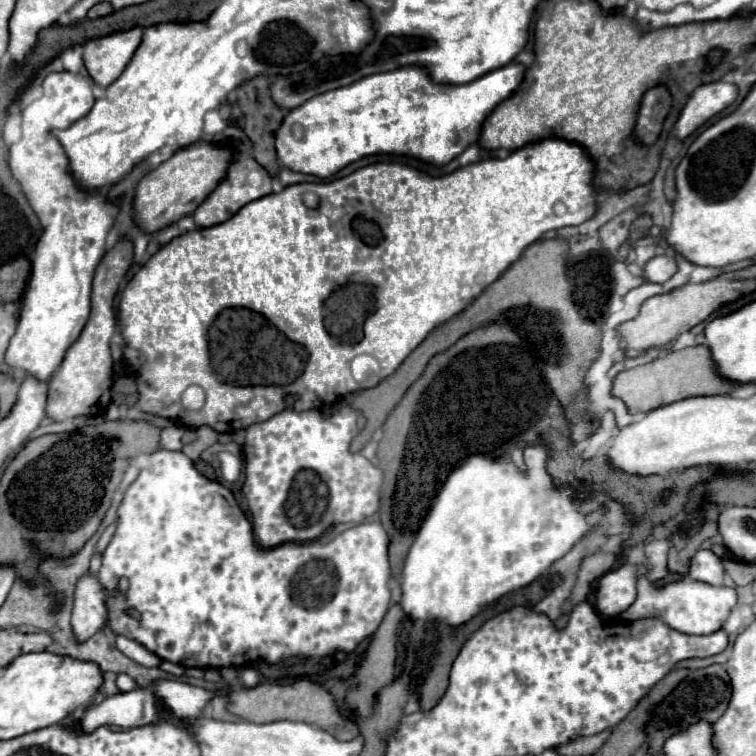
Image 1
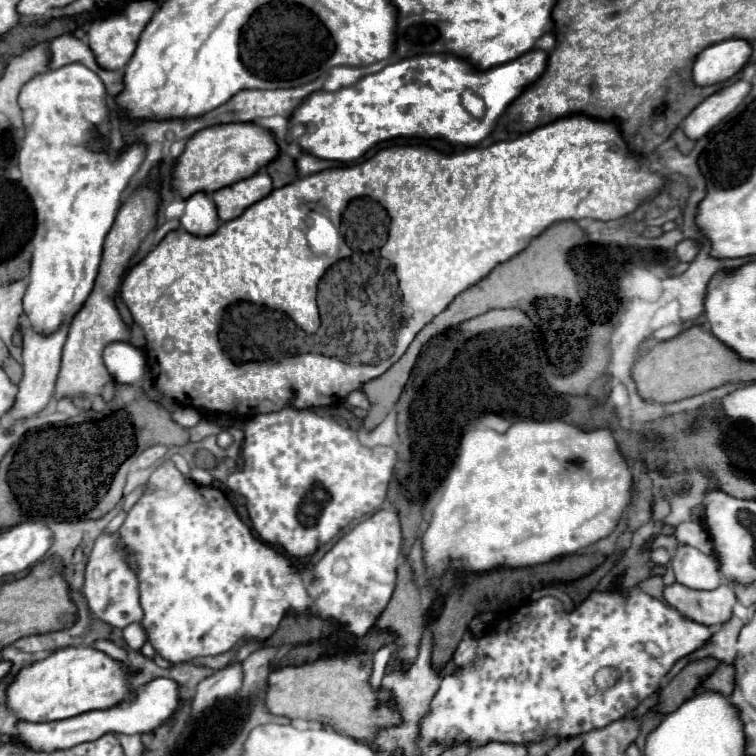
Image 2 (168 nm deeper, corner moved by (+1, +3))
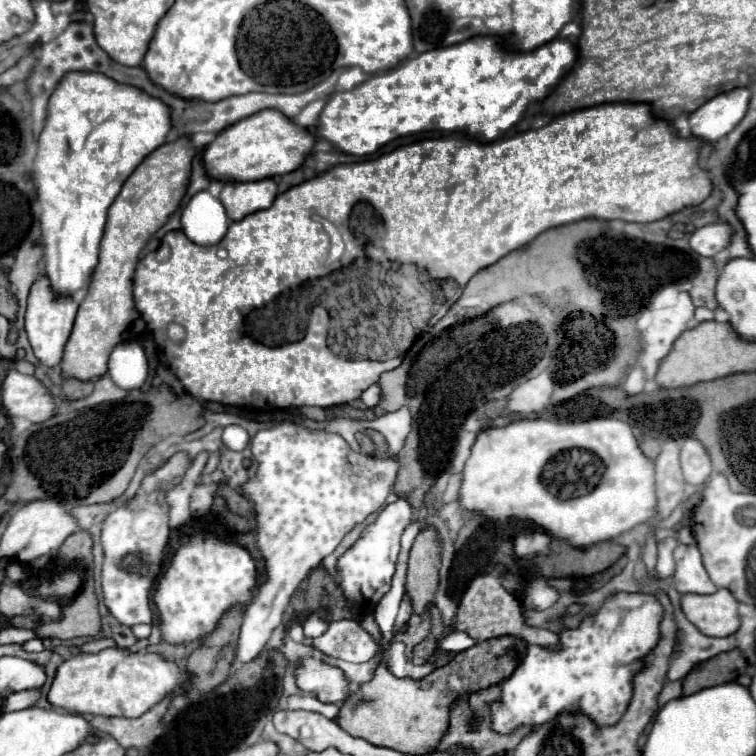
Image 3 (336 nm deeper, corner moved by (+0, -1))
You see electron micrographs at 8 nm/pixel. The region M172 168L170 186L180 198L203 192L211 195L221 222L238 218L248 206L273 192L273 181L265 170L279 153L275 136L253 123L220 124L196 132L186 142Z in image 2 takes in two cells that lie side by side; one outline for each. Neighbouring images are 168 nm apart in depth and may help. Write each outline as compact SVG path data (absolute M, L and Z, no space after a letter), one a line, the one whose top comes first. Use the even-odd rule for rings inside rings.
M229 123L196 132L186 142L183 151L173 164L170 186L177 196L187 199L198 192L212 195L220 188L265 169L278 155L279 147L275 136L268 129L253 123Z
M260 169L250 177L244 177L211 195L221 222L238 218L248 206L262 200L273 192L273 181L265 169Z

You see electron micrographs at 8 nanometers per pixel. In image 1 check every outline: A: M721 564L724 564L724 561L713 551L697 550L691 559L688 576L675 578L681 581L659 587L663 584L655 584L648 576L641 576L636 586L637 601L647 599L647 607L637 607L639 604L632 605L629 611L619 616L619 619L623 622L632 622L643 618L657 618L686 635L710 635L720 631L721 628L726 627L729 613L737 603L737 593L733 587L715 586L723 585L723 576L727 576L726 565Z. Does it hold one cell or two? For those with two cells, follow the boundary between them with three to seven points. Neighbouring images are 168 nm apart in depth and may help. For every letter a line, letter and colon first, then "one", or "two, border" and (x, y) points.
A: two, border (687, 577), (701, 580), (714, 585)

